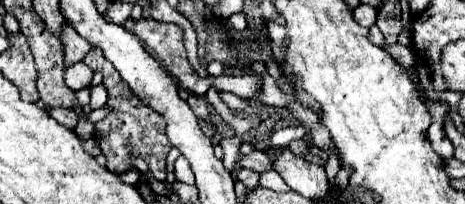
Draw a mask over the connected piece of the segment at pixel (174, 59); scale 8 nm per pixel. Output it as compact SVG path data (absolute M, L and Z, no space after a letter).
M128 18L124 22L124 28L134 34L154 56L156 60L166 68L166 72L176 78L176 82L186 88L188 92L196 94L196 96L204 96L208 92L208 88L216 88L216 90L222 90L222 76L208 76L208 78L200 78L196 74L196 70L190 66L188 58L186 58L186 50L184 50L184 32L180 26L176 24L162 24L162 22L156 22L152 18L140 18L140 20L132 20Z

